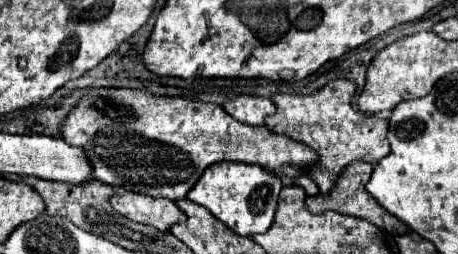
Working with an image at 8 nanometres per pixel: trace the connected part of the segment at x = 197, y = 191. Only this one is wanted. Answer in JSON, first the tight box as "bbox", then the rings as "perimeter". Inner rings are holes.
{"bbox":[187,161,281,237],"perimeter":[[[237,161],[213,163],[187,193],[187,199],[207,207],[231,231],[243,237],[251,237],[265,233],[271,227],[281,187],[281,177],[269,169],[263,169],[261,165],[247,165]]]}

